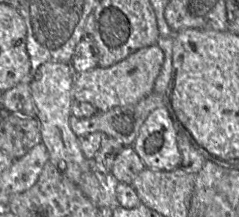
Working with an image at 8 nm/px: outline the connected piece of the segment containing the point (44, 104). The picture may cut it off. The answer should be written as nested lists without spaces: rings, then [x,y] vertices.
[[[47,62],[42,64],[33,75],[30,83],[30,93],[35,105],[35,118],[40,124],[41,143],[48,151],[49,161],[77,185],[81,175],[86,171],[93,171],[93,165],[88,160],[78,141],[78,136],[70,127],[71,103],[73,101],[72,87],[75,79],[70,64],[61,62]]]

